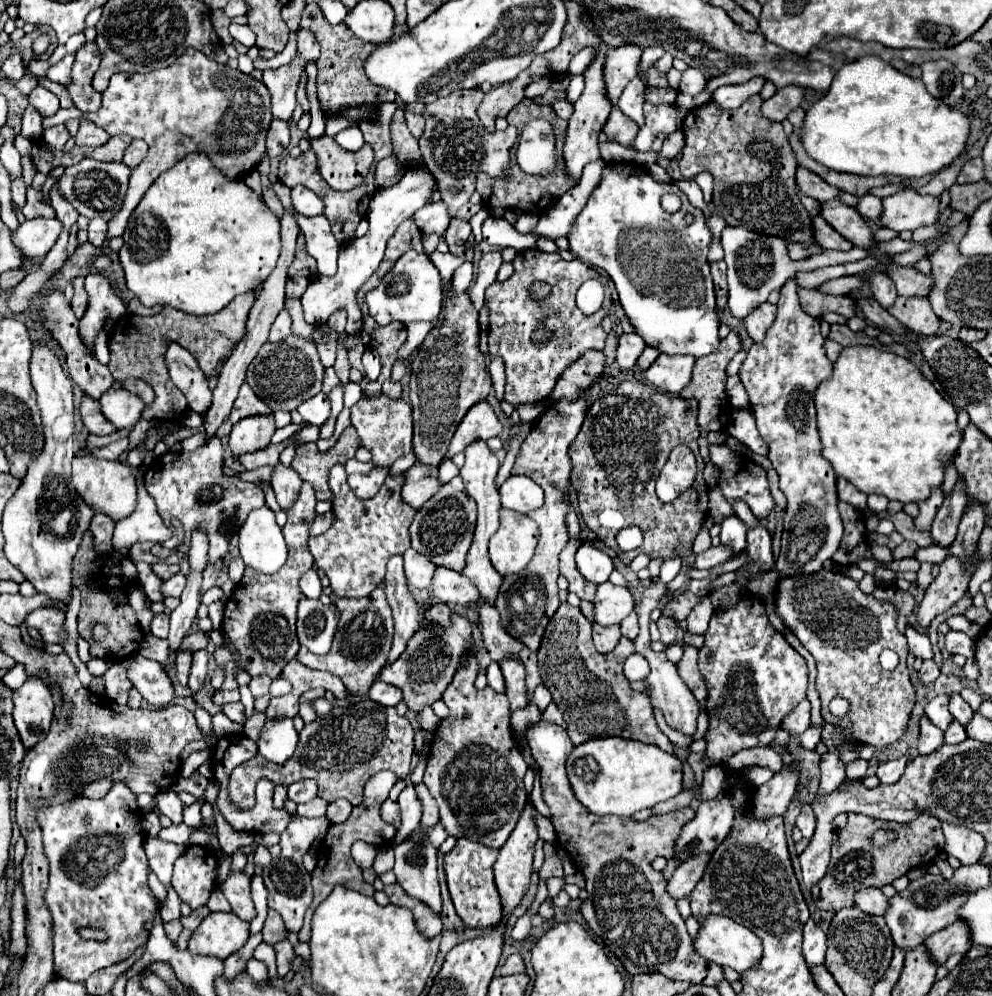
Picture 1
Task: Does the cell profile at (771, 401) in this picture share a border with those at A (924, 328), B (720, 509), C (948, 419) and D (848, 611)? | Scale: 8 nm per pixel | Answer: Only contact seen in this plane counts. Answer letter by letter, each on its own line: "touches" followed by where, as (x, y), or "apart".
A: apart
B: apart
C: touches (817, 424)
D: touches (801, 573)

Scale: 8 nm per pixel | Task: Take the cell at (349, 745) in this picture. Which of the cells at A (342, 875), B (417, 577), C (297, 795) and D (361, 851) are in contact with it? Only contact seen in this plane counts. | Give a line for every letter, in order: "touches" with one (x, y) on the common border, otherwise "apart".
A: touches (370, 778)
B: apart
C: touches (307, 779)
D: apart

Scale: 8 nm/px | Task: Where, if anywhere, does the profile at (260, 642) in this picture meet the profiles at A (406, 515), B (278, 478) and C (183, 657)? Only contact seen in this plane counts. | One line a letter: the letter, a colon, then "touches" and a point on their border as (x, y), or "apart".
A: touches (310, 551)
B: touches (295, 497)
C: apart

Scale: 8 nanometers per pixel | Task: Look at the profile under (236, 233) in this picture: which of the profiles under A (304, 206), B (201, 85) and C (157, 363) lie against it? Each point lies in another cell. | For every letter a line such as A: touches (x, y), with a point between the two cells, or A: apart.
A: apart
B: touches (174, 166)
C: touches (209, 313)

